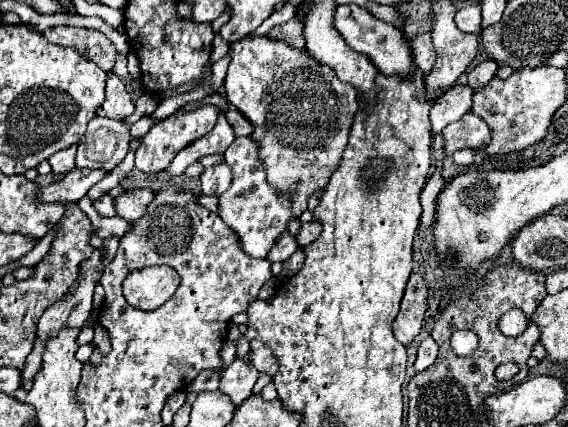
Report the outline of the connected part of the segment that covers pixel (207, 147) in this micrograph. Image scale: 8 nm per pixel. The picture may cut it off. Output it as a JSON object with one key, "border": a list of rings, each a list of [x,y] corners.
{"border":[[[226,103],[224,107],[220,107],[218,121],[216,121],[214,129],[212,129],[208,135],[204,135],[202,139],[198,139],[196,143],[188,145],[188,149],[180,151],[180,153],[174,157],[172,165],[168,167],[168,173],[170,173],[170,175],[182,175],[184,169],[186,169],[188,165],[196,163],[200,157],[204,157],[204,155],[214,155],[214,153],[224,153],[224,151],[232,145],[232,141],[234,141],[236,137],[234,137],[232,127],[230,127],[228,121],[226,121],[226,111],[228,111],[228,103]]]}

